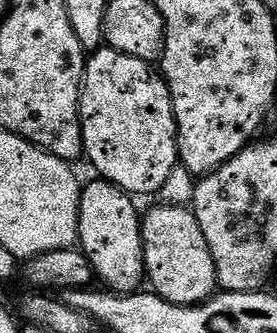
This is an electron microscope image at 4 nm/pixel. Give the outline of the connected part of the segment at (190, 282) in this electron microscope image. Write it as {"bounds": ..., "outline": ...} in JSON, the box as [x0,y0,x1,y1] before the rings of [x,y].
{"bounds":[140,204,217,306],"outline":[[[159,204],[143,211],[140,219],[140,235],[142,236],[142,260],[146,282],[151,293],[165,298],[179,306],[195,306],[205,302],[217,293],[216,269],[214,256],[210,256],[210,244],[206,244],[206,236],[202,236],[202,228],[192,215],[191,209],[184,204]]]}

